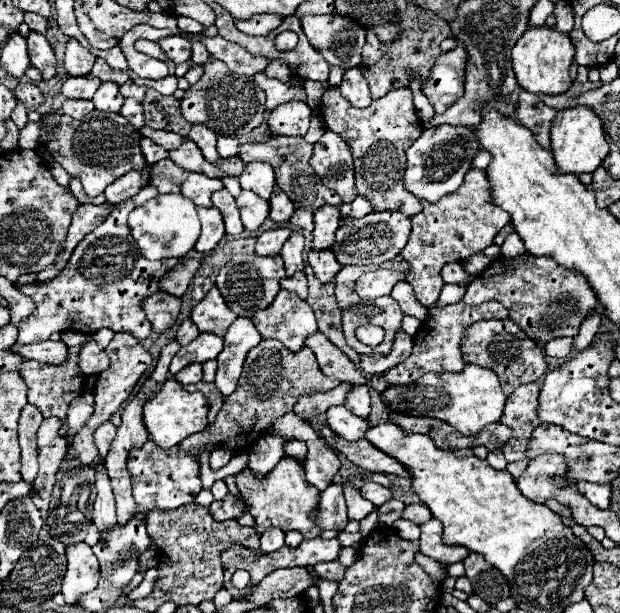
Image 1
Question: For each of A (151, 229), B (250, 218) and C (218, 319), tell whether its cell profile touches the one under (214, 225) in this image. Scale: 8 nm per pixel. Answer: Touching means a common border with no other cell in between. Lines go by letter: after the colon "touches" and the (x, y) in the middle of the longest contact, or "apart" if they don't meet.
A: touches (200, 227)
B: apart
C: apart

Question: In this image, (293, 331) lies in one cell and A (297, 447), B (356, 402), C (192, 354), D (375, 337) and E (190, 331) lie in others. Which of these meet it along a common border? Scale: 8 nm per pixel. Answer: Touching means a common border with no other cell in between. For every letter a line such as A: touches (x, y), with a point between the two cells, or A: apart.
A: apart
B: apart
C: apart
D: apart
E: apart

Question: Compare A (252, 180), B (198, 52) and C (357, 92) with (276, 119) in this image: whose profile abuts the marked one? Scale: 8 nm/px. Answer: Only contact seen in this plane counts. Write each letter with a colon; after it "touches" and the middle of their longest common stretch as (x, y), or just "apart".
A: apart
B: apart
C: apart

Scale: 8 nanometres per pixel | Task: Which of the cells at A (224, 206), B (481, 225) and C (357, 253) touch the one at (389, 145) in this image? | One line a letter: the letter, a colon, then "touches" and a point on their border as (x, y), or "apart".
A: apart
B: touches (420, 211)
C: touches (393, 210)

